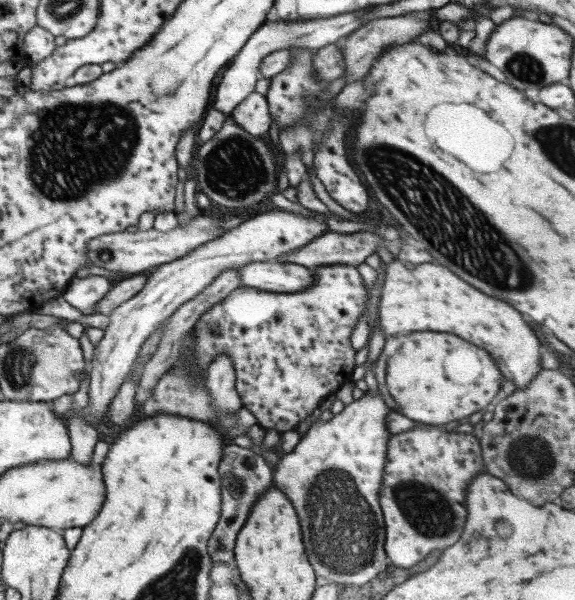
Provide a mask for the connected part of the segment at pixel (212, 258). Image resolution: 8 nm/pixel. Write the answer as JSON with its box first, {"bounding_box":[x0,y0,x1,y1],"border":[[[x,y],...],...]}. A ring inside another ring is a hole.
{"bounding_box":[82,210,330,427],"border":[[[273,210],[268,213],[256,215],[245,221],[245,223],[230,229],[219,237],[217,241],[209,241],[207,245],[200,247],[188,253],[187,256],[181,257],[180,260],[173,261],[169,264],[164,264],[152,271],[147,285],[135,296],[114,309],[111,313],[111,325],[105,329],[105,338],[99,346],[93,349],[93,358],[91,361],[90,376],[90,404],[82,411],[82,415],[88,424],[97,425],[101,427],[103,420],[97,420],[95,415],[103,417],[105,411],[109,409],[111,400],[119,393],[119,388],[123,383],[129,379],[132,369],[135,367],[136,359],[139,357],[140,352],[145,347],[149,337],[159,329],[167,319],[169,319],[183,304],[195,299],[204,289],[207,289],[219,278],[219,275],[231,268],[241,268],[251,263],[267,262],[270,260],[277,260],[278,257],[291,253],[301,247],[309,245],[315,239],[323,236],[325,233],[330,232],[329,225],[325,219],[321,217],[309,218],[309,215],[299,215],[291,213],[291,211]]]}

